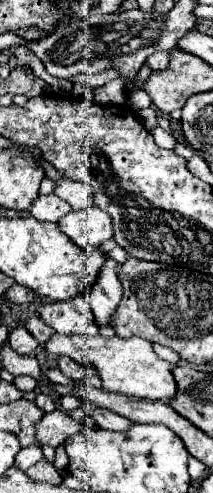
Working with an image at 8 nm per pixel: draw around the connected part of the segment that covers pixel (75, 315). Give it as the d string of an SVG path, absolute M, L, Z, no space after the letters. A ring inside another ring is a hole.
M79 294L65 302L39 304L37 312L59 334L99 334L87 294Z

